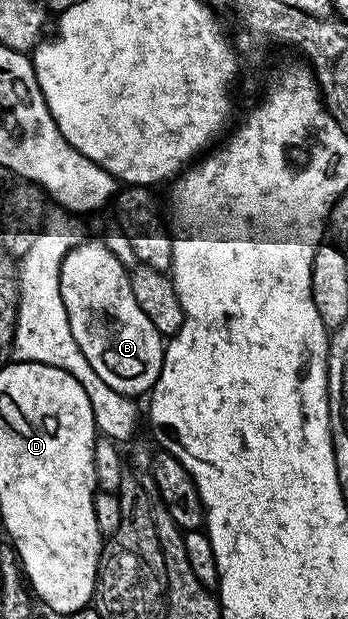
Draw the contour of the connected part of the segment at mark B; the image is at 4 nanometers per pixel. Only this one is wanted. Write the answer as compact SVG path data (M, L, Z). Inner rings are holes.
M106 242L86 243L76 244L62 263L62 297L68 322L72 326L72 338L76 338L76 346L80 346L92 370L96 370L96 374L100 374L100 378L104 378L112 390L125 396L141 397L141 392L142 395L149 393L154 387L162 369L164 337L158 333L156 326L152 326L152 322L148 322L148 314L144 314L136 303L136 294L132 294L130 281L131 269L121 264Z

